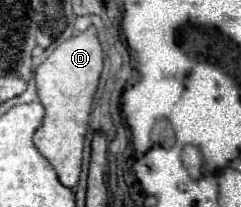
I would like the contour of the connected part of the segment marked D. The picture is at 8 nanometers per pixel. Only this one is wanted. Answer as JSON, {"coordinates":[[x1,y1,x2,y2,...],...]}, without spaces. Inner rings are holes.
{"coordinates":[[93,26,87,28,83,34,59,44,53,54,35,70,37,94,45,108,45,120,43,126,35,132,33,142,37,150,51,162,59,180,69,188,79,182,87,120,91,114,91,102,97,92,101,70,103,48]]}

